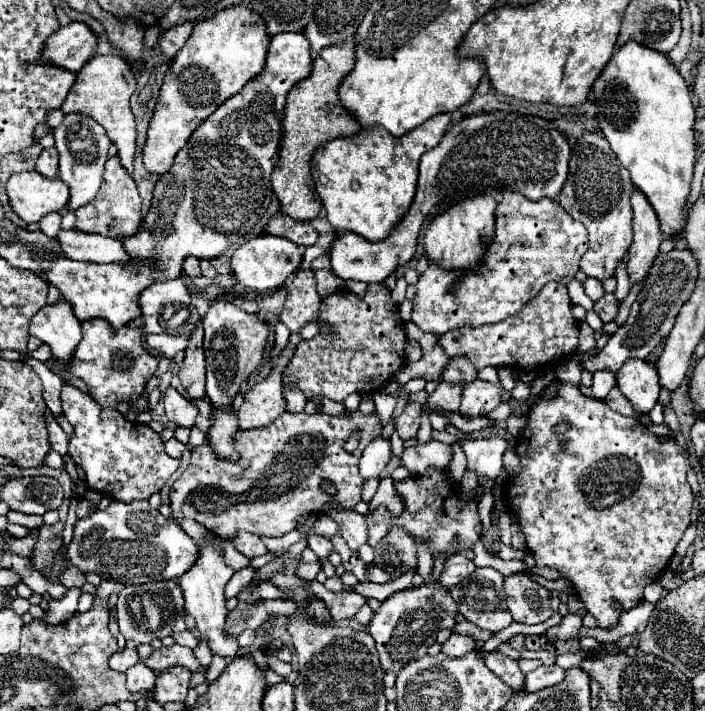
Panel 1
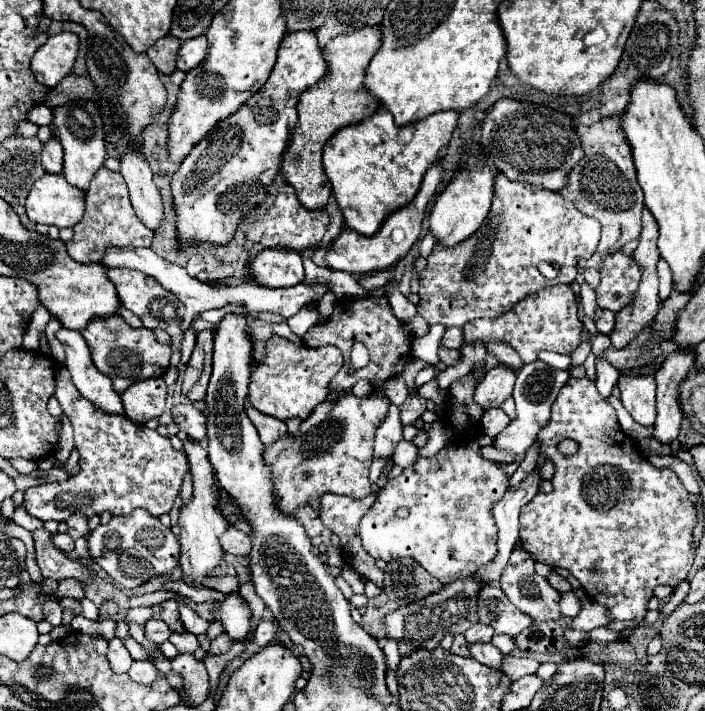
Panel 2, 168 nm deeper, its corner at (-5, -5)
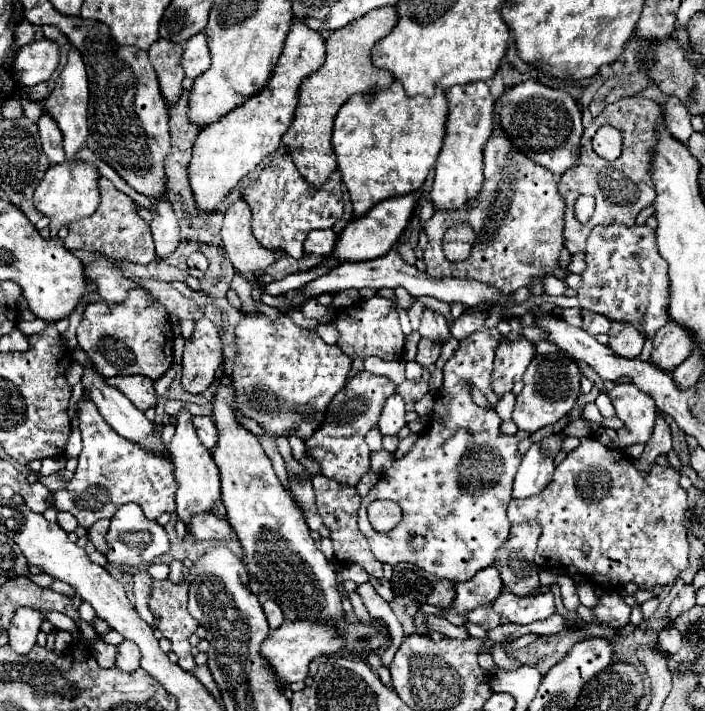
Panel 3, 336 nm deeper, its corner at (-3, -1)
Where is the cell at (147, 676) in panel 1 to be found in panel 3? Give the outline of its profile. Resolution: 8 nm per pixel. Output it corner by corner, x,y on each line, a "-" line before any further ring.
127,639
123,643
119,643
115,665
119,669
123,669
125,673
133,673
139,667
139,647

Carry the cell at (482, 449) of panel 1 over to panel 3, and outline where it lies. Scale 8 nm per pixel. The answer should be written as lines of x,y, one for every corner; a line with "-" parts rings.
555,351
547,355
537,355
531,365
527,367
523,375
523,391
517,395
515,411
513,411
513,421
517,423
519,429
525,431
537,431
545,425
557,423
561,417
565,417
577,403
579,391
581,391
581,371
573,357
567,353

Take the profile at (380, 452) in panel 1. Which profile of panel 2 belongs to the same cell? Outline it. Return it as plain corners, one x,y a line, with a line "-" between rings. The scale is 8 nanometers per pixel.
391,403
387,419
381,423
375,435
375,457
377,459
389,459
393,455
393,449
403,439
401,431
403,431
403,425
399,419
399,407

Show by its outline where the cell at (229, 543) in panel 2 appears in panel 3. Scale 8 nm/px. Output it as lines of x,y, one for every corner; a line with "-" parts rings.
205,513
195,517
191,525
187,527
191,535
195,535
201,541
223,541
233,535
233,529
227,519
219,519
215,513

